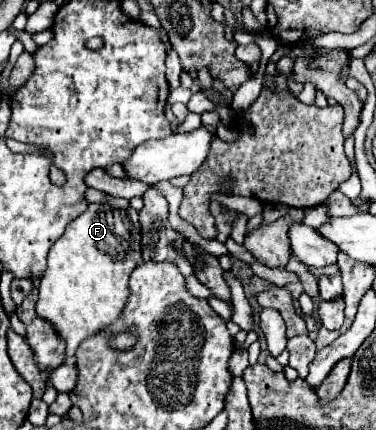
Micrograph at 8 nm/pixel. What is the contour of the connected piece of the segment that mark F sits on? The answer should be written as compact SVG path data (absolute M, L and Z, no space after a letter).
M108 196L100 204L88 204L86 212L80 214L66 228L64 236L54 242L48 252L48 266L40 282L40 296L36 312L54 324L56 332L66 340L66 356L74 356L78 344L88 336L100 332L112 320L116 320L128 298L128 276L140 262L140 222L138 212L130 208L126 198Z

